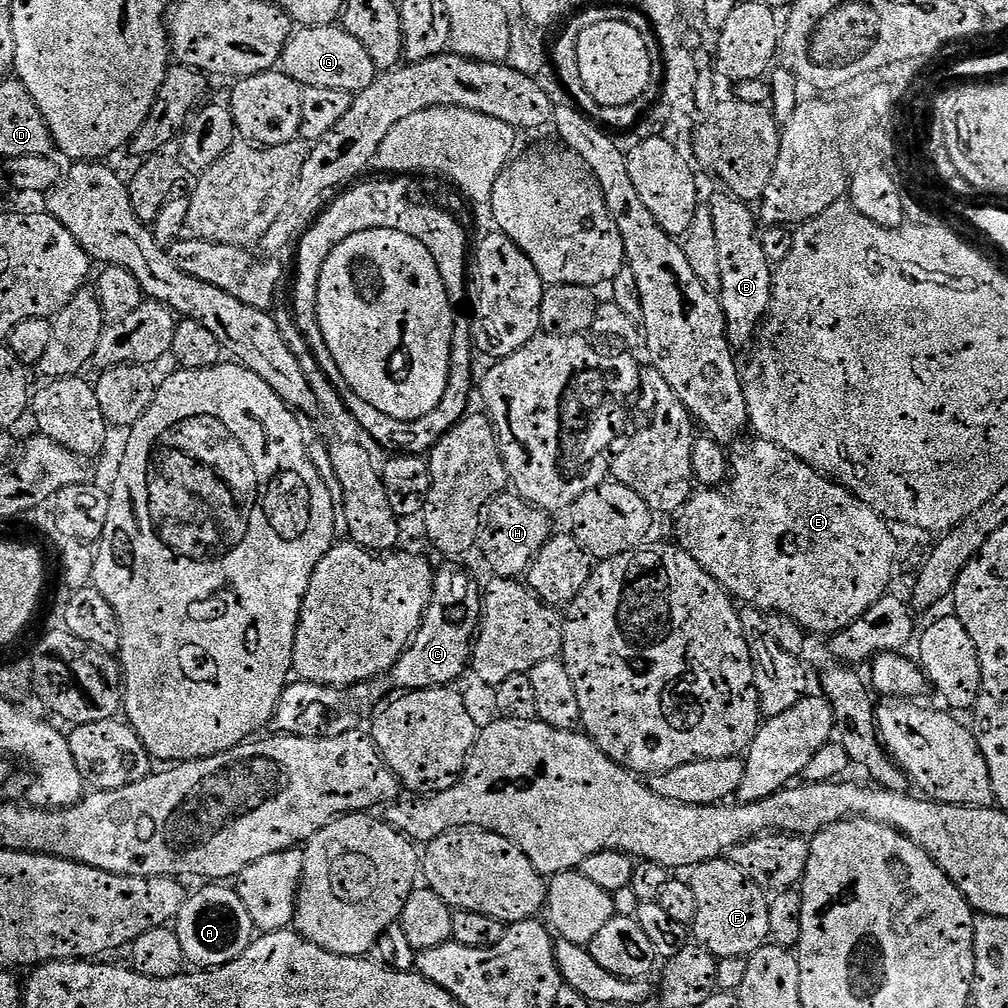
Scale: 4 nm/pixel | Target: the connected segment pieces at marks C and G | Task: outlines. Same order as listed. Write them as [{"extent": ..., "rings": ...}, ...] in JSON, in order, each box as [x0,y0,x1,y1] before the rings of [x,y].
[{"extent":[390,568,482,690],"rings":[[[452,568],[439,569],[432,587],[430,606],[424,621],[408,649],[400,655],[390,671],[390,678],[400,690],[442,688],[455,685],[456,679],[470,668],[472,645],[480,627],[482,615],[482,592],[472,585],[468,576]]]},{"extent":[279,26,378,94],"rings":[[[342,26],[297,27],[280,55],[279,67],[303,89],[326,86],[326,90],[346,90],[353,94],[366,90],[366,86],[370,86],[370,82],[374,82],[378,75],[378,70],[370,54],[366,54],[362,42],[358,42],[358,38],[354,38]]]}]

